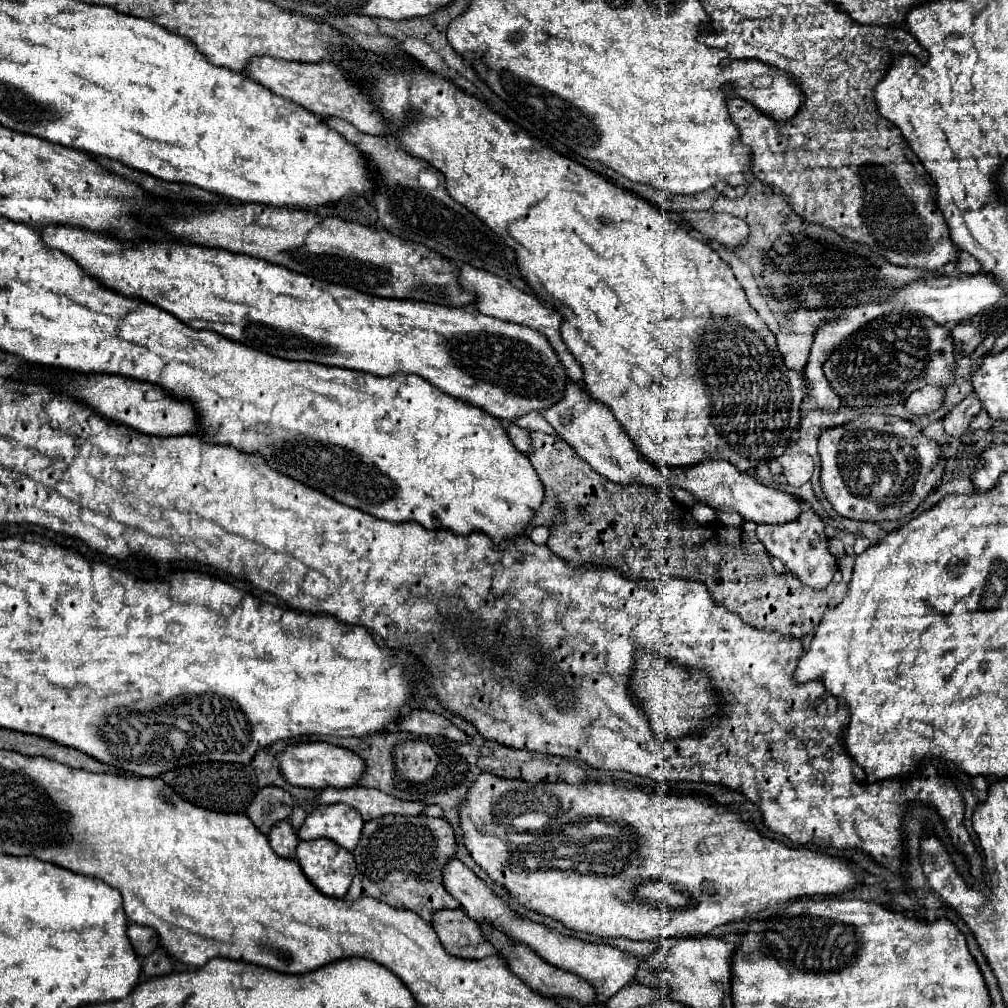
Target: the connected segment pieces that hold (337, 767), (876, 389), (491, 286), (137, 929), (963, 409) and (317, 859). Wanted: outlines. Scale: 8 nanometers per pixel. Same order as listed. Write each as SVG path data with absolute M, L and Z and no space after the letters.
M300 742L300 744L288 744L282 752L276 754L276 760L280 764L280 772L292 786L322 790L326 786L342 788L342 786L354 786L358 784L362 772L364 772L364 760L356 756L354 752L328 744L328 742Z
M894 310L890 314L878 316L864 324L858 332L854 332L850 338L846 338L822 364L824 376L832 390L842 398L842 402L850 408L858 406L894 406L904 404L908 396L922 386L936 384L936 386L948 386L954 382L956 376L956 362L954 362L954 348L952 338L946 326L936 324L922 312L906 312L906 310Z
M466 264L460 266L460 270L462 270L462 272L460 272L460 284L462 284L466 290L470 290L470 292L474 292L474 294L478 296L478 300L476 300L476 304L474 304L474 308L476 308L478 312L482 312L482 314L486 314L486 316L494 316L494 318L498 318L498 320L506 320L506 322L514 322L514 324L524 324L524 326L528 326L528 328L534 328L534 330L542 332L542 334L550 340L550 344L552 344L552 348L556 350L556 354L558 354L558 358L562 360L562 364L566 366L570 382L574 382L574 384L578 384L580 388L584 388L584 372L582 372L580 364L574 360L574 356L568 352L568 348L566 348L566 344L564 344L564 340L562 340L562 336L560 336L562 314L560 314L554 306L550 306L550 304L538 300L536 296L532 296L532 294L528 294L528 292L518 290L518 288L512 286L508 280L504 280L504 278L492 274L492 272L478 270L478 268L466 266Z
M128 924L126 934L132 942L132 948L134 948L136 956L140 956L140 958L150 954L158 946L158 934L152 928L138 926L138 924Z
M970 394L968 398L964 398L964 400L942 420L946 434L956 436L956 438L964 438L964 434L966 434L968 428L970 428L972 418L980 412L980 408L982 408L982 404L980 404L980 400L978 400L974 394Z
M326 838L310 842L300 840L296 848L296 860L302 866L304 876L322 894L330 898L346 896L356 872L354 856L346 848Z

